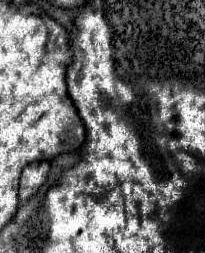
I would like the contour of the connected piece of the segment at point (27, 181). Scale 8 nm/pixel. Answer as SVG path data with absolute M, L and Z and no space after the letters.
M48 160L32 162L22 170L22 178L20 178L20 200L22 202L32 198L46 184L48 172L50 172L50 162Z

